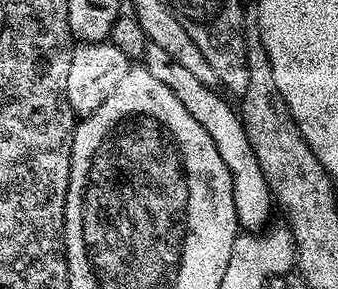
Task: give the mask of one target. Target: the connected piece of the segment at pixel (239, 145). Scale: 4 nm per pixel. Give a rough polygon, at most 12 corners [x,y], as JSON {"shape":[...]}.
{"shape":[[161,47],[141,64],[212,135],[239,226],[261,230],[272,194],[239,110]]}

